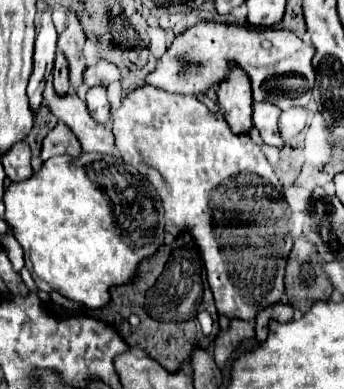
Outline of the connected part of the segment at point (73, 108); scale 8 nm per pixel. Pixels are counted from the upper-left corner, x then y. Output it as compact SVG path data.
M50 80L44 90L44 100L48 102L52 114L58 120L62 120L66 126L70 126L70 130L78 136L84 152L100 152L100 154L112 154L112 156L116 154L112 130L106 130L88 114L84 100L80 100L76 94L58 96Z

